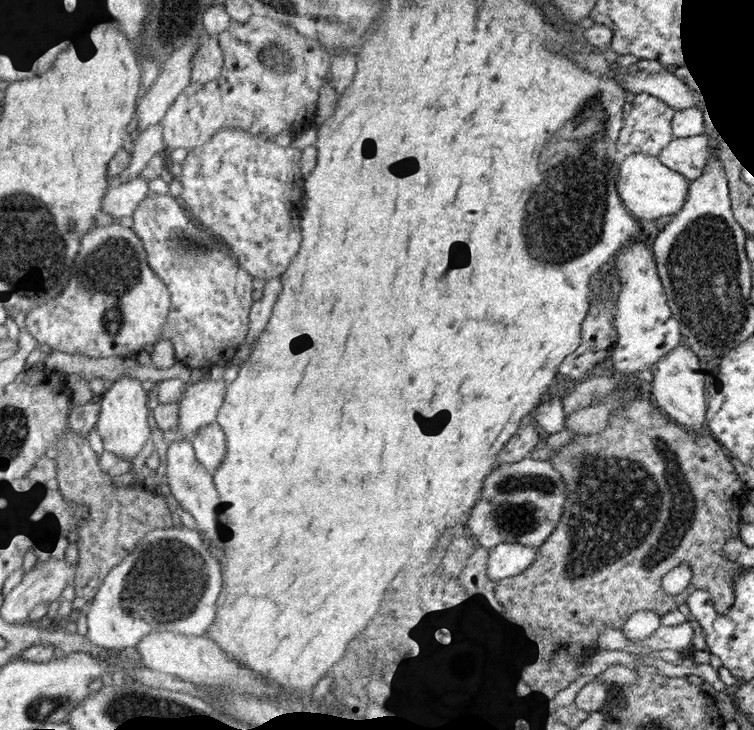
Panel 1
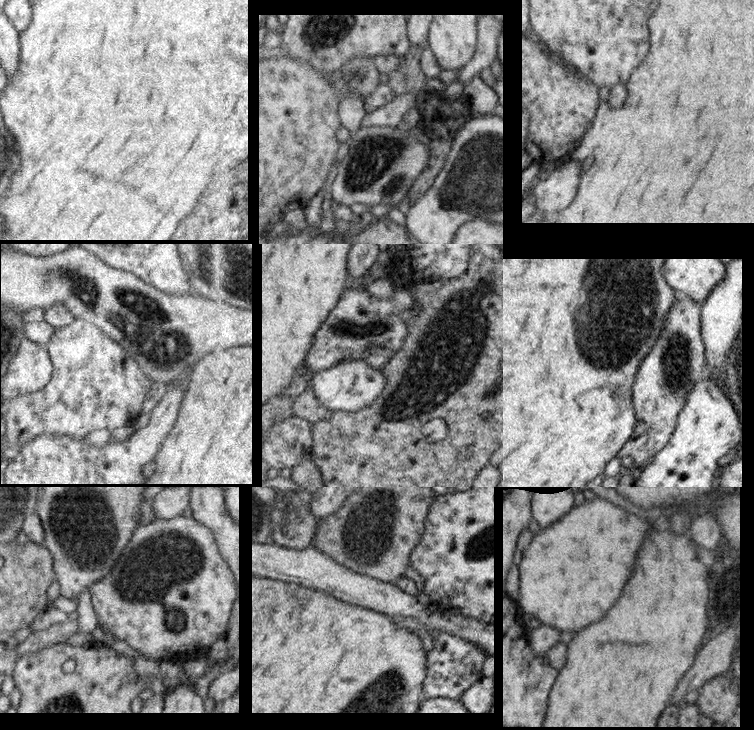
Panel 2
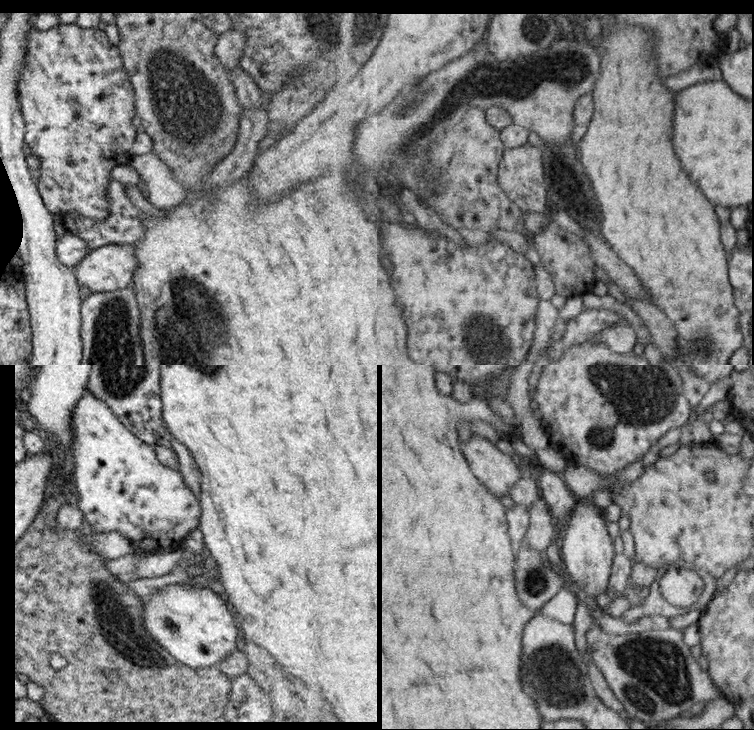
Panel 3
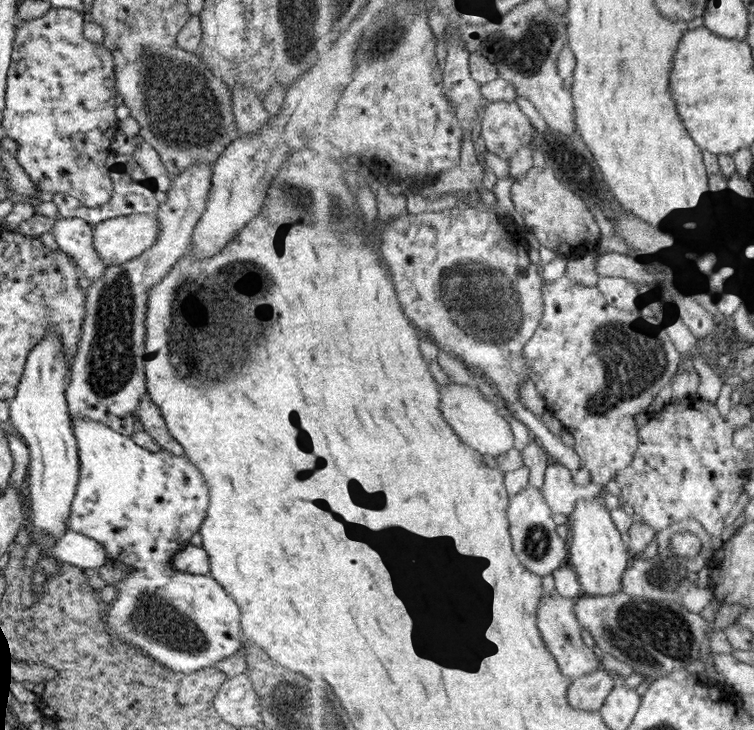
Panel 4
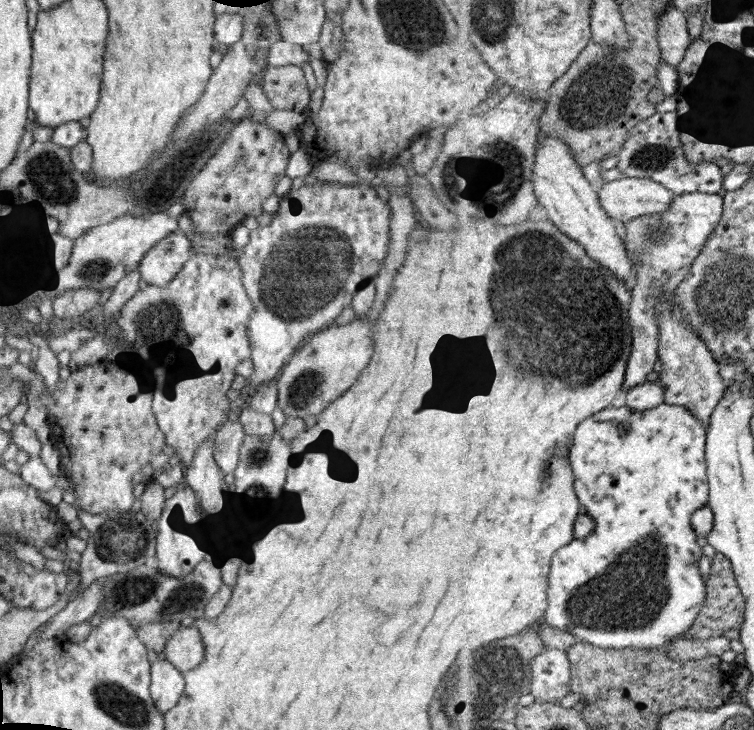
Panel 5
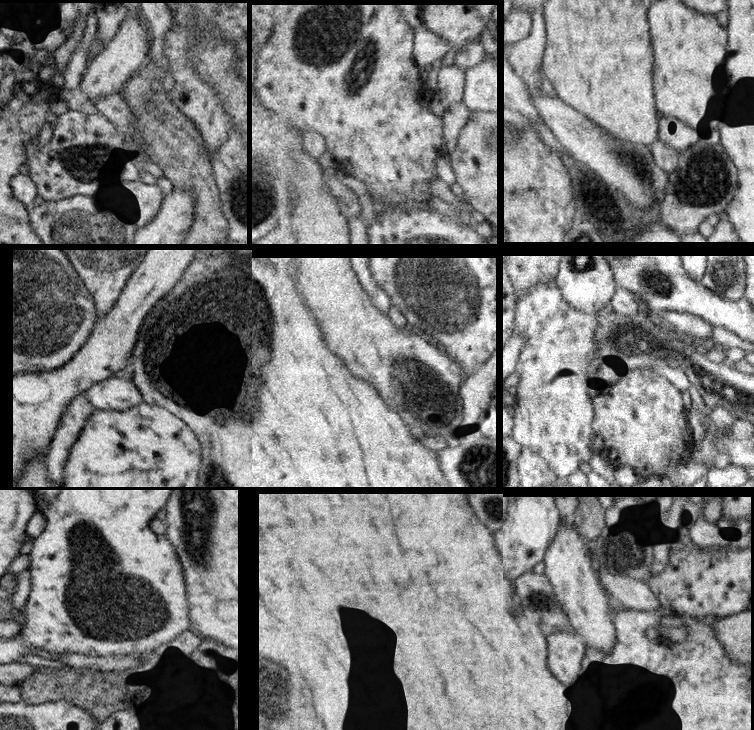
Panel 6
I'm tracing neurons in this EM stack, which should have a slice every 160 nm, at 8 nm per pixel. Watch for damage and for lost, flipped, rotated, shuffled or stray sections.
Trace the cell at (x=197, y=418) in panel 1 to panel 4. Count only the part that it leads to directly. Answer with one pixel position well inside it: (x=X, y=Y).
(x=481, y=423)

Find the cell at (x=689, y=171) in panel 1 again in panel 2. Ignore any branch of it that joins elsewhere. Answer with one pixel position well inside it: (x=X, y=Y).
(x=479, y=699)

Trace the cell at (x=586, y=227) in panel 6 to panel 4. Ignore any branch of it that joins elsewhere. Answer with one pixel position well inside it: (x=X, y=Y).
(x=621, y=293)

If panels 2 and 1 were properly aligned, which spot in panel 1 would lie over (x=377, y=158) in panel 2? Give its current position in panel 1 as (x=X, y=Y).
(x=54, y=565)

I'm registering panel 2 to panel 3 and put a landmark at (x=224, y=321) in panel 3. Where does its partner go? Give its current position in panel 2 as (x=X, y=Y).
(x=560, y=309)

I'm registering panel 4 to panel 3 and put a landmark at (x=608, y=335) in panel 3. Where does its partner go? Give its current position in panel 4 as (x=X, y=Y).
(x=606, y=284)

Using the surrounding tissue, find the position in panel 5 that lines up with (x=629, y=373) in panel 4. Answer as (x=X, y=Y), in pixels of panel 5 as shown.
(x=155, y=336)

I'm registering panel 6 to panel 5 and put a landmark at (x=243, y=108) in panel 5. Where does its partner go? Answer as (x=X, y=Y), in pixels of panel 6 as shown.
(x=510, y=106)

